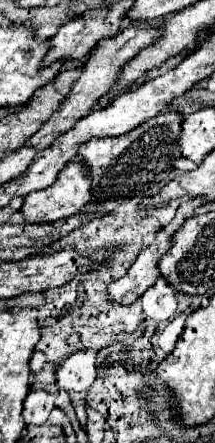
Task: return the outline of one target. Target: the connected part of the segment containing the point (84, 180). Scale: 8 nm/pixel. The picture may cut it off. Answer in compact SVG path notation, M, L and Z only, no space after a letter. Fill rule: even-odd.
M71 161L65 165L65 171L61 171L61 175L57 177L57 181L51 187L33 191L25 197L21 213L27 223L53 223L57 219L65 219L65 217L79 213L91 199L93 199L93 195L91 195L89 167L85 167L85 163L81 163L81 161Z

